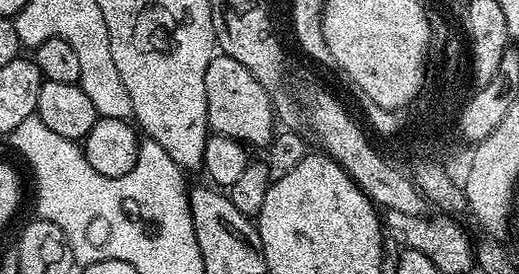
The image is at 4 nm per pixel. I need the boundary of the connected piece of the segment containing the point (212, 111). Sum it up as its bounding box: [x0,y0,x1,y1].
[206,54,274,146]

